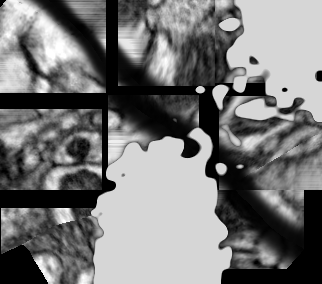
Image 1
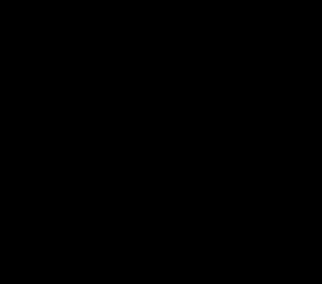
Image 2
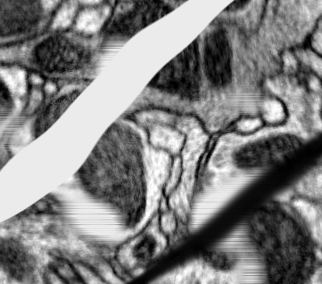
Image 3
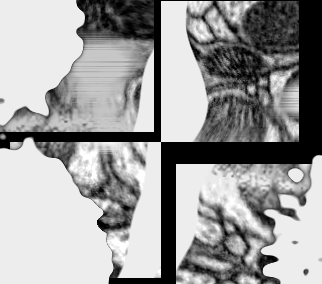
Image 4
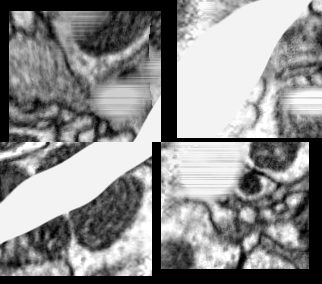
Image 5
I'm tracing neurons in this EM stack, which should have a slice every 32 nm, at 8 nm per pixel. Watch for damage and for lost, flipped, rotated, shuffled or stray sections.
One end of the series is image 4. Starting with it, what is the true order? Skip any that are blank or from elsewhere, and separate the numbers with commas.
4, 3, 1, 5

